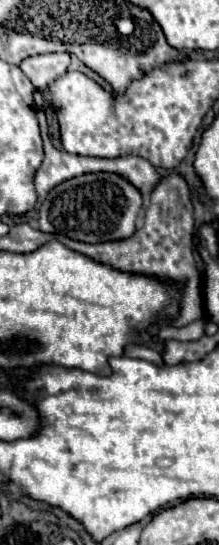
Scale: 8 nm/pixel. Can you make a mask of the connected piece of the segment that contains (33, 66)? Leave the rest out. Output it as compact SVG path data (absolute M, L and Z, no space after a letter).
M39 54L39 56L29 56L21 62L19 66L27 78L33 82L35 88L43 90L49 82L59 78L61 74L67 72L69 68L69 54Z

